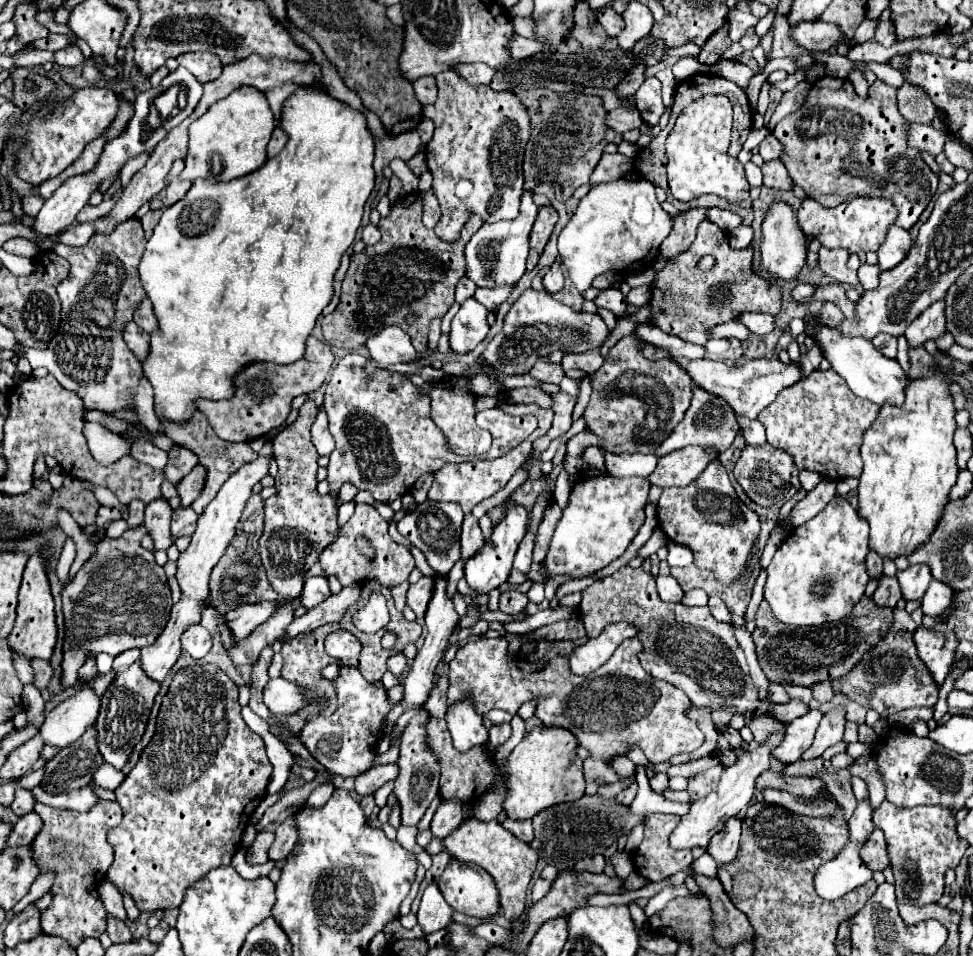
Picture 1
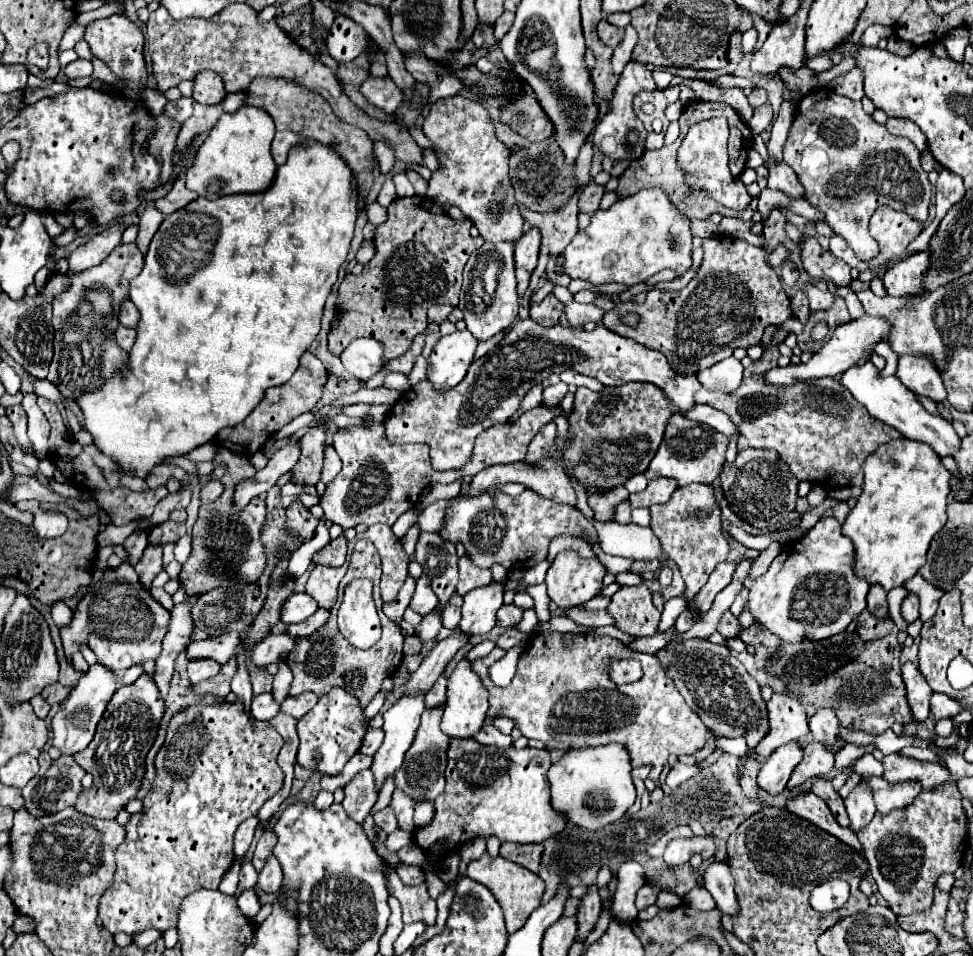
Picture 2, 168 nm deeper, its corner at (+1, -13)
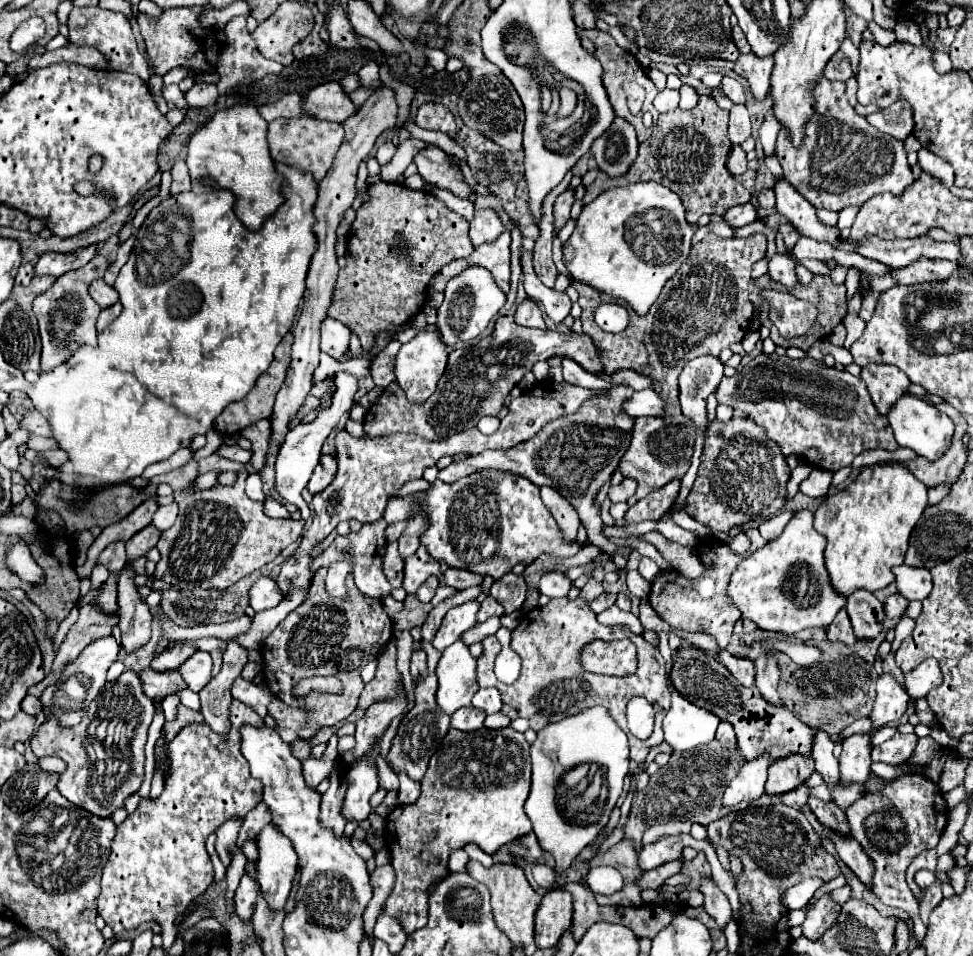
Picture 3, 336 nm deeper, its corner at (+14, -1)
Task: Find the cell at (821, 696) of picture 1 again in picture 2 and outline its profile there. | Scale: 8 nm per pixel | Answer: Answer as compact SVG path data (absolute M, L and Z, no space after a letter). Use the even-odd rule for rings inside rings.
M819 709L809 719L809 729L811 729L813 741L819 741L821 745L825 745L825 749L829 749L833 753L837 753L839 749L843 749L843 745L847 745L847 741L839 739L837 717L831 709Z

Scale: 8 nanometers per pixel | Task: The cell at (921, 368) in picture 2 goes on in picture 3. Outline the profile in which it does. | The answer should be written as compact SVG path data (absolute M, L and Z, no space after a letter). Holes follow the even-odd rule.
M866 365L862 367L860 377L866 381L872 401L882 415L886 415L888 407L908 393L908 387L912 385L906 373L898 371L894 365Z

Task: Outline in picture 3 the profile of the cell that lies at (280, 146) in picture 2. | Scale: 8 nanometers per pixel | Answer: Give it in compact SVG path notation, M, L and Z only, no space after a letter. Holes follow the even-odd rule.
M274 119L268 125L268 147L274 161L294 165L298 169L310 171L316 181L322 181L332 165L338 145L344 139L344 129L340 123L318 121L318 119Z

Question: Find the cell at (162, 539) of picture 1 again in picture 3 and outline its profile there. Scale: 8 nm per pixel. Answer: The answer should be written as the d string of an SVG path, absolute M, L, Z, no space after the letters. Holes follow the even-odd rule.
M132 561L124 565L118 579L118 605L120 605L120 621L118 627L122 631L122 649L134 651L148 643L150 639L150 607L140 597L138 585L134 583L136 571Z

